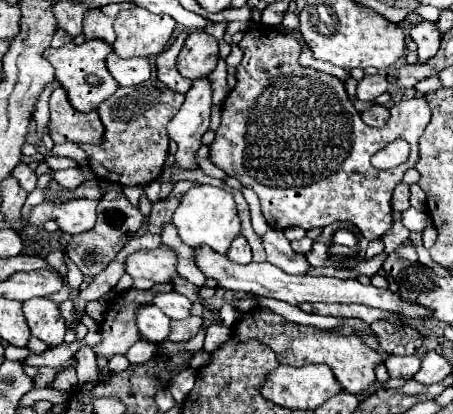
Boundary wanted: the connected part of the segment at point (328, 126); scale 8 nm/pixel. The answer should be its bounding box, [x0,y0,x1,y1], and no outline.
[210,25,432,241]

